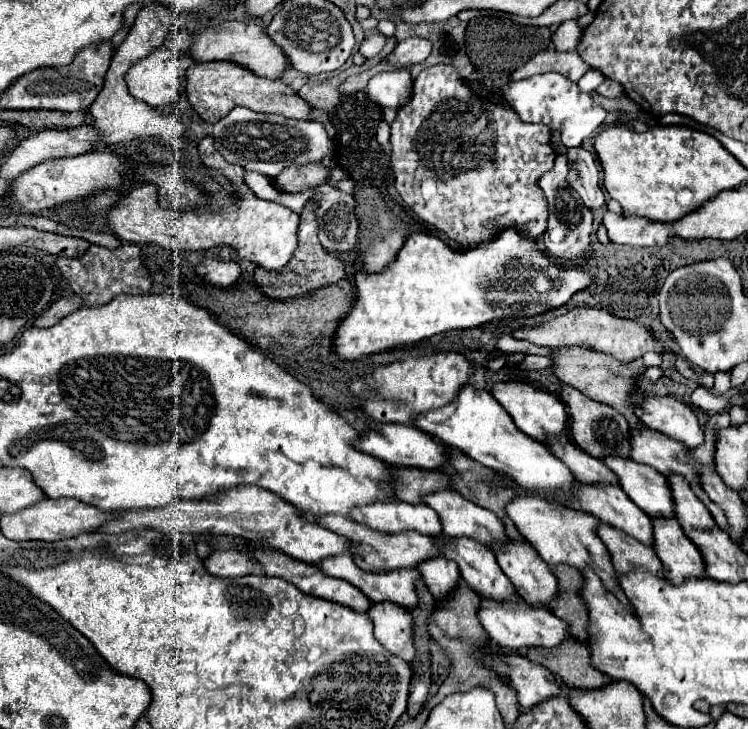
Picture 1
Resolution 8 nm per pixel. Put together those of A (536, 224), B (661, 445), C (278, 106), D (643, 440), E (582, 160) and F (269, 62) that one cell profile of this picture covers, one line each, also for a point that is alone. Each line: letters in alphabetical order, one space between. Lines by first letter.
A
B D
C
E
F

